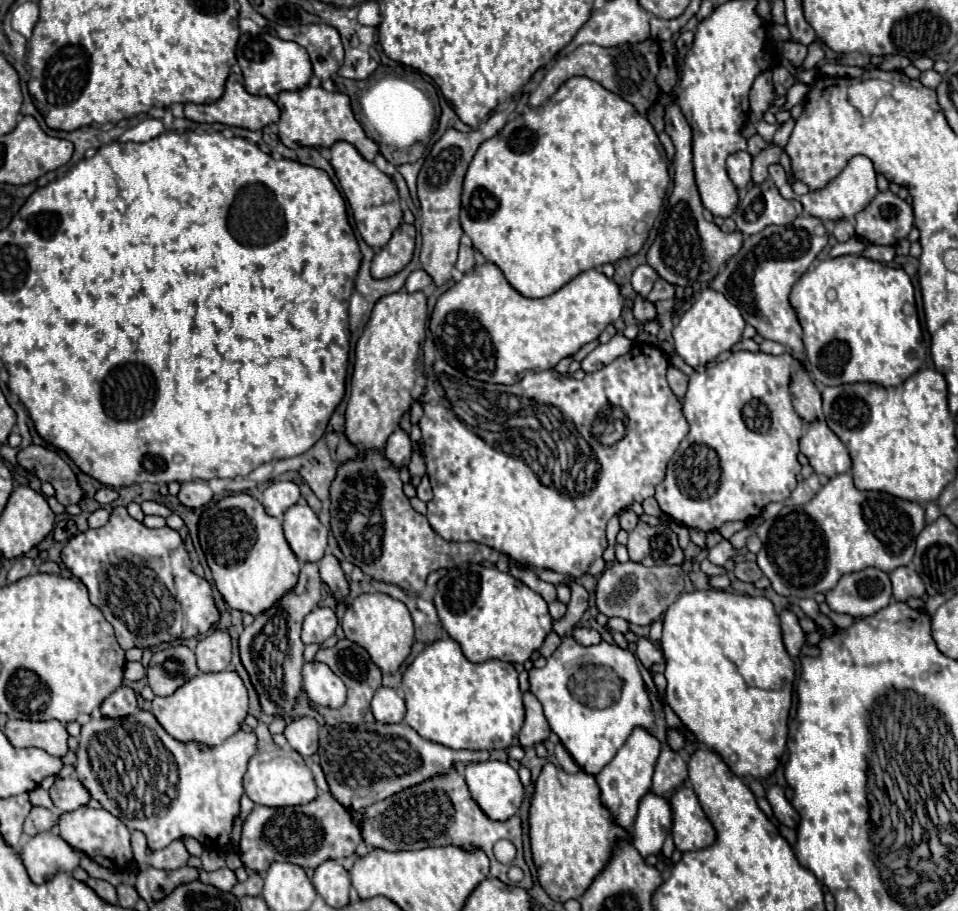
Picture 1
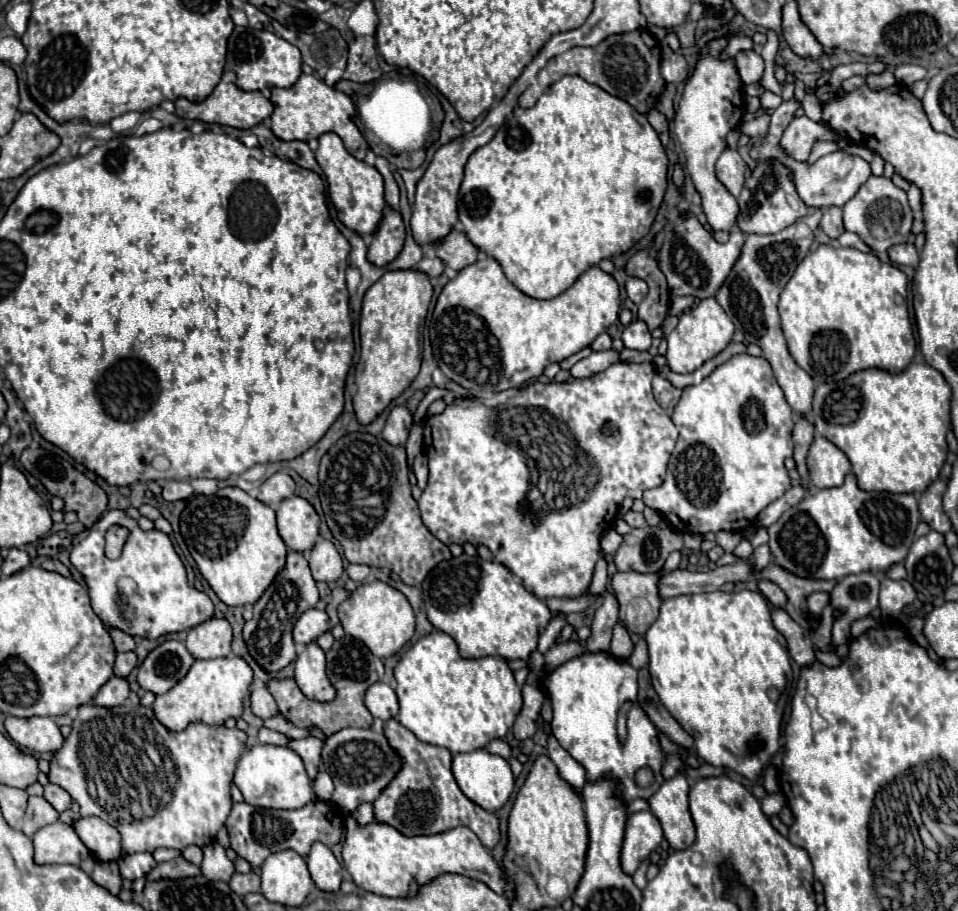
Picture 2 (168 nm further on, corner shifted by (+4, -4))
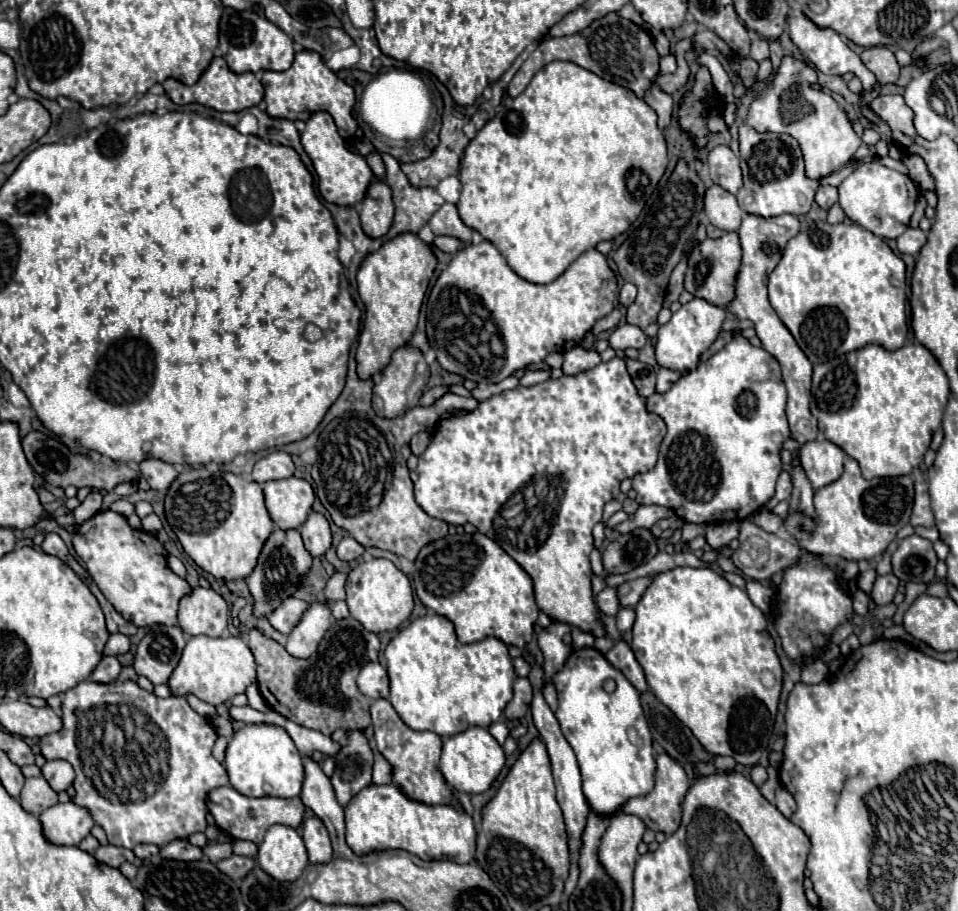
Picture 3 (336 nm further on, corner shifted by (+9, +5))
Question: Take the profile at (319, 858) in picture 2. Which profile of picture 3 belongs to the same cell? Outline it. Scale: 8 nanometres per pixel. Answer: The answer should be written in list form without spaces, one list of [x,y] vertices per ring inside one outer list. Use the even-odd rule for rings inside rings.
[[[309,818],[303,822],[303,842],[307,846],[309,862],[331,862],[331,840],[329,832],[319,818]]]

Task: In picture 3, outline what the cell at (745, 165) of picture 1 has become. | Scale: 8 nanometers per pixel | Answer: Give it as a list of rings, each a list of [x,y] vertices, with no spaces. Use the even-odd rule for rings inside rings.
[[[715,146],[709,156],[709,174],[711,180],[719,186],[723,186],[725,190],[729,190],[731,194],[735,194],[741,188],[741,166],[739,166],[739,158],[733,154],[733,150],[729,146]]]

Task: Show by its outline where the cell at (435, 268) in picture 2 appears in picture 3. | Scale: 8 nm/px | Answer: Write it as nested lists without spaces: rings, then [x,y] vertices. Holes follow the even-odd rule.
[[[435,236],[435,240],[431,242],[431,246],[439,248],[441,252],[447,252],[447,254],[453,254],[453,252],[457,252],[457,250],[463,248],[463,244],[457,238],[449,238],[449,236]]]

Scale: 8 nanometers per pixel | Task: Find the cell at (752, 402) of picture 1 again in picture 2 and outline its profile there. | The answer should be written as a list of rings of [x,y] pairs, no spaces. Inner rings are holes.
[[[748,353],[730,357],[702,383],[682,391],[682,397],[672,411],[672,421],[680,435],[668,461],[668,475],[660,487],[644,491],[642,501],[656,509],[674,529],[698,535],[708,531],[744,531],[766,505],[788,491],[790,477],[786,473],[784,459],[792,457],[794,411],[788,407],[766,359],[752,357]]]

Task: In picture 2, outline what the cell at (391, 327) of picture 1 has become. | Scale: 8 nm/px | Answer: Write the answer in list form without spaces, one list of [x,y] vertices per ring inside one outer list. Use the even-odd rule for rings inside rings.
[[[396,269],[386,271],[364,295],[362,301],[362,315],[360,315],[360,361],[356,365],[356,395],[354,395],[354,411],[360,423],[370,423],[376,419],[376,415],[402,391],[414,381],[414,377],[420,371],[420,359],[422,359],[422,343],[418,335],[420,323],[424,323],[430,299],[432,299],[432,281],[426,273],[418,269]]]

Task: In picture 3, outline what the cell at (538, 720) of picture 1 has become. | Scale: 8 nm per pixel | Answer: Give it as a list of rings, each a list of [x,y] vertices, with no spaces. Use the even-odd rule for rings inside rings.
[[[517,678],[513,700],[507,704],[507,708],[503,712],[505,718],[509,722],[519,722],[527,714],[527,710],[531,706],[531,696],[533,696],[533,690],[531,690],[529,680],[527,678]]]

